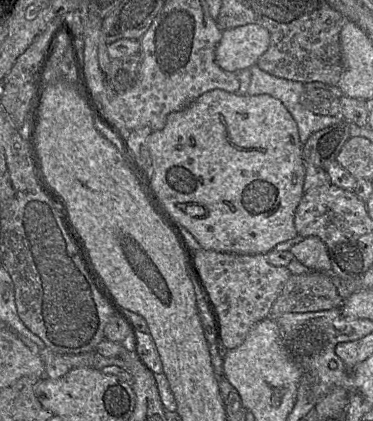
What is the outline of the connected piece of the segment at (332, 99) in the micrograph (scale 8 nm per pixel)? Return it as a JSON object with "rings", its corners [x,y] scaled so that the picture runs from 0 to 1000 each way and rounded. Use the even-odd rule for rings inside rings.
{"rings":[[[815,197],[804,247],[836,268],[866,276],[912,276],[912,216],[866,197]]]}

